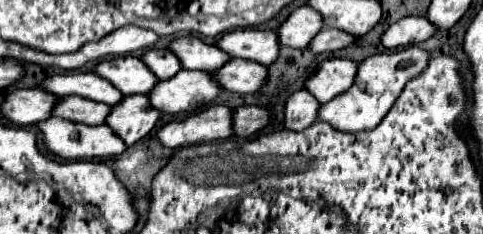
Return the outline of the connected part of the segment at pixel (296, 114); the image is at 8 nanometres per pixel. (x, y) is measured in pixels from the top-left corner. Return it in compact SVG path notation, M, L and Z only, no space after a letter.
M295 91L285 107L283 107L283 127L291 131L303 131L311 123L315 123L319 103L309 95L309 91Z

